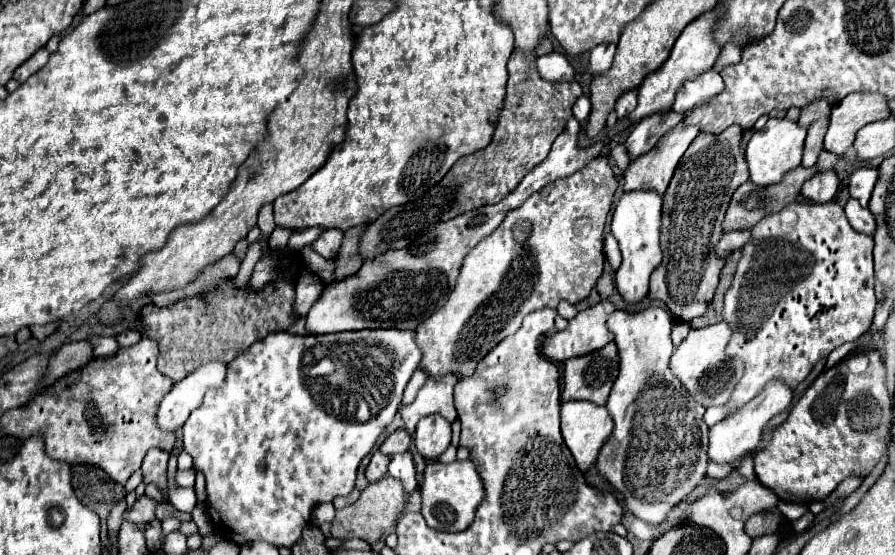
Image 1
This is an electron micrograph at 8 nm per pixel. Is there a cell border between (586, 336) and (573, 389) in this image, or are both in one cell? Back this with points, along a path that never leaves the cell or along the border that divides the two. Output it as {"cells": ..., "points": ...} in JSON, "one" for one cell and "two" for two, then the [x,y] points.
{"cells":"two","points":[[561,365],[570,358],[585,356],[596,350],[601,350],[604,346],[614,341]]}

